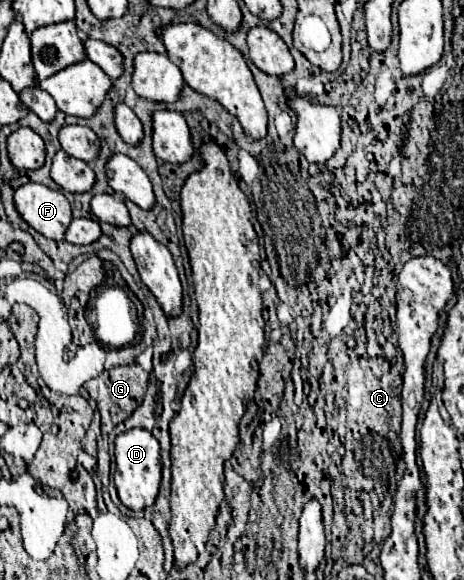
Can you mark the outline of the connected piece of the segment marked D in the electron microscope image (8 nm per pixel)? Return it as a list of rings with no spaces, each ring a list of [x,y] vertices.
[[[129,429],[115,439],[115,465],[117,465],[115,487],[121,503],[131,511],[141,511],[155,503],[161,485],[159,451],[161,451],[159,441],[145,429]]]

